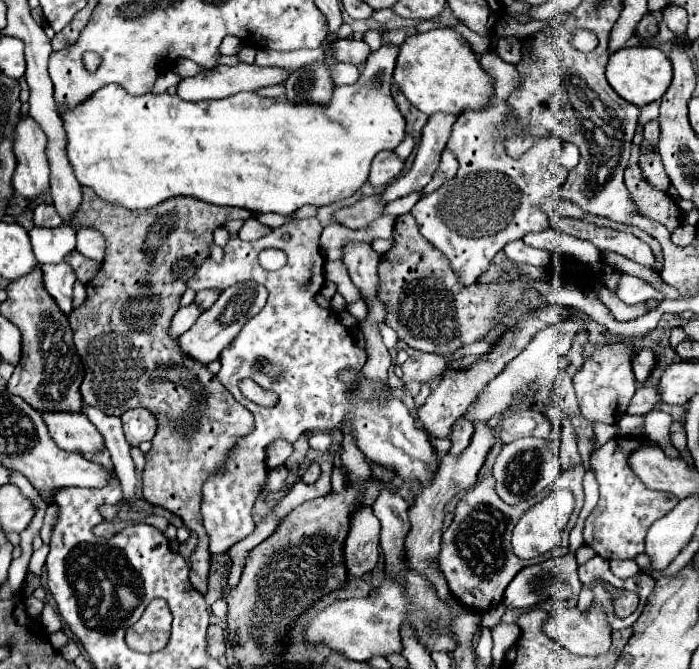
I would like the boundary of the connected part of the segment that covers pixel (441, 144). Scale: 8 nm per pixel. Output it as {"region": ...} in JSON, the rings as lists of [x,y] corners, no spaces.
{"region":[[[431,115],[429,117],[427,125],[423,127],[421,145],[419,145],[419,151],[417,151],[417,157],[415,157],[411,171],[407,171],[403,177],[395,179],[379,195],[383,203],[391,203],[399,197],[413,193],[413,191],[421,191],[431,181],[455,121],[457,121],[455,115]]]}

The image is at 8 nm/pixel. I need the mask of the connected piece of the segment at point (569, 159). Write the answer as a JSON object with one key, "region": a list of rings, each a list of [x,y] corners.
{"region":[[[567,143],[567,147],[563,147],[563,155],[561,155],[561,165],[571,171],[575,165],[579,163],[579,151],[573,143]]]}

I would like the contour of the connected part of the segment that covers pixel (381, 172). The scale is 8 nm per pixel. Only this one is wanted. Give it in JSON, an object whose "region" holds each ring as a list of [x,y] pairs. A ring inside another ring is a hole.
{"region":[[[381,151],[371,165],[371,173],[369,173],[369,183],[375,187],[381,185],[389,185],[403,169],[403,159],[399,159],[395,155],[395,151]]]}

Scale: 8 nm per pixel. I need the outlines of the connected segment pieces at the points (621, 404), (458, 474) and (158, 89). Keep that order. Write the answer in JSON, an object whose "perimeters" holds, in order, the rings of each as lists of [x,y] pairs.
{"perimeters":[[[[615,341],[615,343],[597,347],[593,351],[593,355],[589,359],[585,359],[583,367],[573,377],[575,393],[577,393],[581,413],[585,419],[591,419],[591,421],[599,419],[603,423],[617,423],[625,415],[631,397],[637,391],[637,381],[633,375],[635,353],[637,353],[637,349],[633,347],[633,343]]],[[[477,423],[475,425],[475,435],[473,435],[473,439],[471,439],[471,445],[463,451],[463,455],[459,455],[459,457],[453,457],[453,455],[447,455],[447,457],[443,457],[441,459],[441,463],[439,463],[439,469],[437,469],[437,473],[433,475],[433,479],[427,483],[427,487],[417,495],[417,499],[415,499],[415,505],[409,509],[409,521],[411,521],[411,525],[413,525],[413,531],[409,533],[409,537],[407,537],[407,557],[409,557],[409,561],[411,561],[411,565],[419,571],[419,573],[425,573],[429,579],[431,579],[431,583],[435,585],[435,589],[437,589],[437,595],[443,599],[443,601],[451,601],[453,597],[451,597],[451,591],[449,591],[449,587],[447,587],[447,581],[445,581],[445,577],[441,575],[441,571],[439,569],[435,569],[429,561],[437,561],[437,555],[439,555],[439,543],[441,543],[441,527],[443,527],[443,517],[445,517],[445,513],[443,513],[443,507],[445,507],[445,503],[447,501],[451,501],[457,493],[461,493],[461,491],[467,491],[467,489],[471,489],[473,485],[475,485],[475,481],[477,481],[477,473],[479,473],[479,469],[481,469],[481,465],[483,465],[483,461],[485,461],[485,455],[489,453],[489,449],[493,447],[493,443],[495,443],[495,437],[493,437],[493,429],[491,427],[487,427],[487,423]]],[[[167,71],[155,81],[155,87],[151,93],[165,93],[169,87],[175,87],[177,83],[179,83],[179,77],[173,71]]]]}

